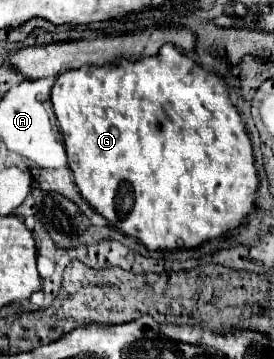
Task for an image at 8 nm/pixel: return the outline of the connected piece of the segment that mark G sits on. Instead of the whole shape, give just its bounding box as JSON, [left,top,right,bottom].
[52,46,258,250]

